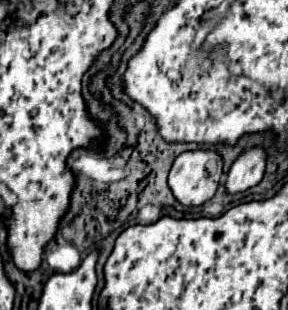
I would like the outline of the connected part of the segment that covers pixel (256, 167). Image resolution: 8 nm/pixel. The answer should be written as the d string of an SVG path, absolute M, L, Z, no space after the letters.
M250 148L246 150L230 168L226 176L226 192L228 194L238 194L246 192L252 186L260 184L264 176L264 166L266 166L266 156L260 148Z

